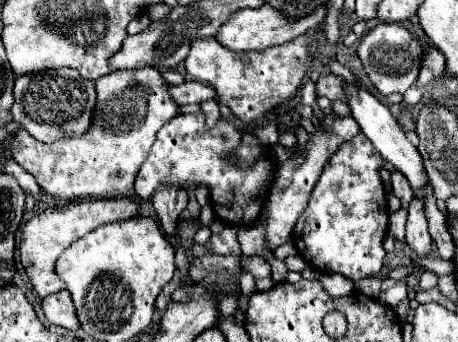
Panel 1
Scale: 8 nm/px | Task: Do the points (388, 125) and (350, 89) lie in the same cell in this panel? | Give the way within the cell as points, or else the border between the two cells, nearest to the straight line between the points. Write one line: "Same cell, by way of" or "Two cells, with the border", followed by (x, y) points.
Same cell, by way of (359, 109)

